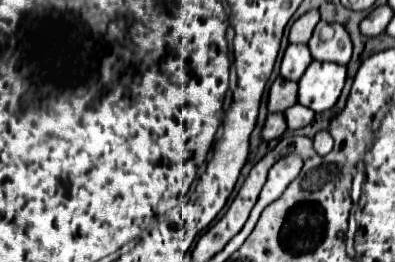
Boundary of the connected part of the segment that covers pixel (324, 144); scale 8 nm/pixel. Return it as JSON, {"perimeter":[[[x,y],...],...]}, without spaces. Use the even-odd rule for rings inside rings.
{"perimeter":[[[318,132],[316,138],[314,138],[314,148],[324,156],[332,150],[332,138],[326,134],[326,132]]]}

